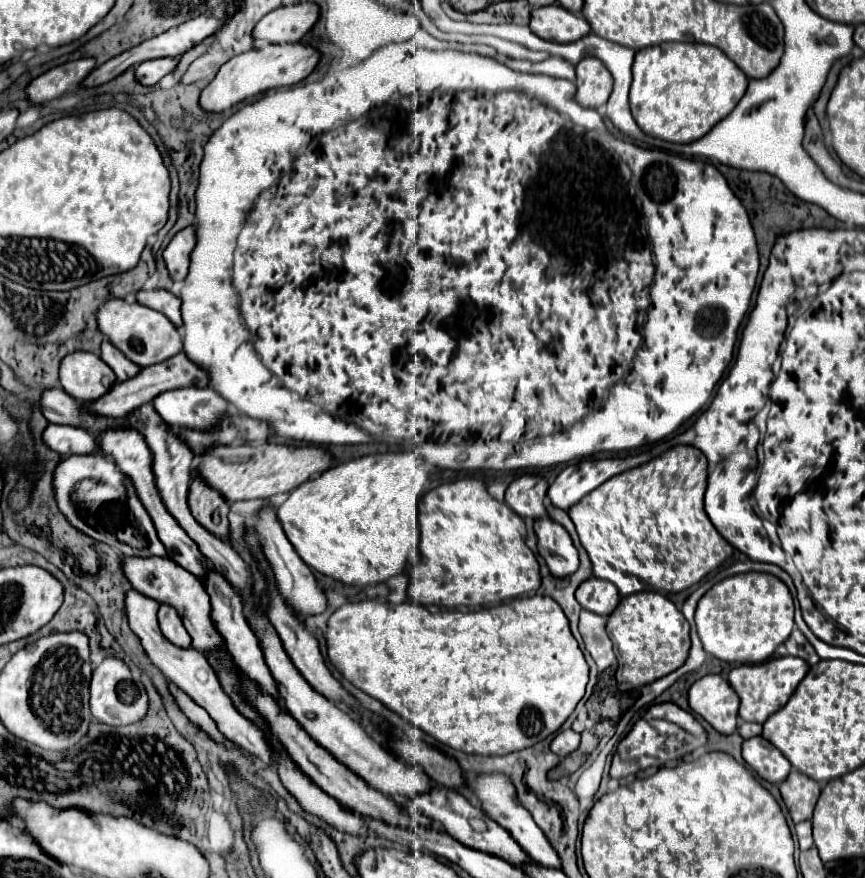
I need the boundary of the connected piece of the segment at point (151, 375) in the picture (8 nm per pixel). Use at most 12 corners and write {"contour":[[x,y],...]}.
{"contour":[[183,353],[141,373],[89,407],[125,417],[159,391],[207,387],[203,369]]}

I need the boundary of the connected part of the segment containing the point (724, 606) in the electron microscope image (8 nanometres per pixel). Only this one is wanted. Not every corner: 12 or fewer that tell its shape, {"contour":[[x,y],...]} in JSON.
{"contour":[[769,573],[713,585],[695,611],[703,649],[763,663],[793,629]]}

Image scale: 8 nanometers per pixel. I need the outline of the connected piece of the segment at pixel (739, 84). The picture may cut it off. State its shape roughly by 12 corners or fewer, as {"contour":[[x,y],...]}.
{"contour":[[713,45],[635,53],[643,133],[691,143],[733,111],[747,75]]}

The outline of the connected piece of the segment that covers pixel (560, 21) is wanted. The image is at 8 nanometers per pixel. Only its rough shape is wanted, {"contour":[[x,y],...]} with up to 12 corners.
{"contour":[[561,5],[531,11],[531,31],[571,43],[591,31]]}

